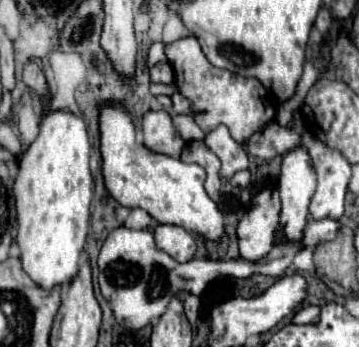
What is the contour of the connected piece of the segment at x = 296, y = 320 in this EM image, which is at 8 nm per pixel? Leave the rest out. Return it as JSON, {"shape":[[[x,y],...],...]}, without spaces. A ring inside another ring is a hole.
{"shape":[[[305,306],[295,312],[291,318],[293,324],[315,324],[319,320],[319,306]]]}

